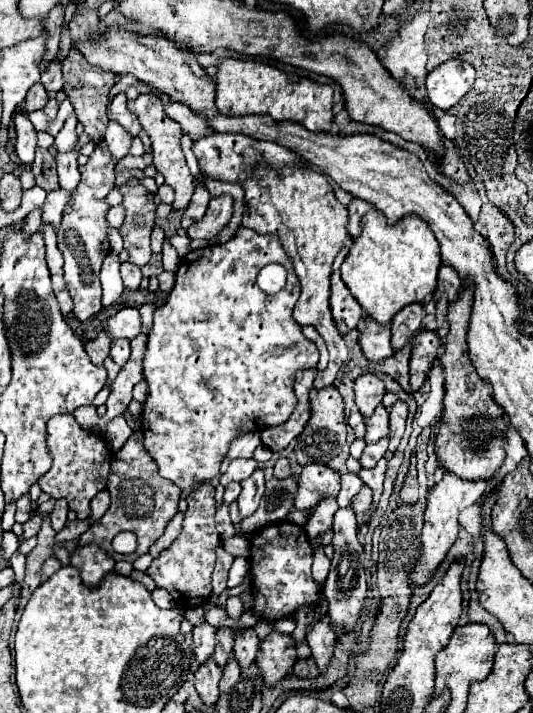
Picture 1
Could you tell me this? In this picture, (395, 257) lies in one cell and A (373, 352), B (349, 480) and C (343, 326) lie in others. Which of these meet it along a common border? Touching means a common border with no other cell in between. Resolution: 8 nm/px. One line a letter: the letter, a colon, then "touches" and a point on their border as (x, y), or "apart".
A: touches (377, 321)
B: apart
C: touches (351, 292)

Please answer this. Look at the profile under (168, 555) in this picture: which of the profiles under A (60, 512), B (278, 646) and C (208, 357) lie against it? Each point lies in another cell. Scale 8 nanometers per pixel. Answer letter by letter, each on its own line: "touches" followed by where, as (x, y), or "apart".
A: apart
B: apart
C: touches (199, 484)

